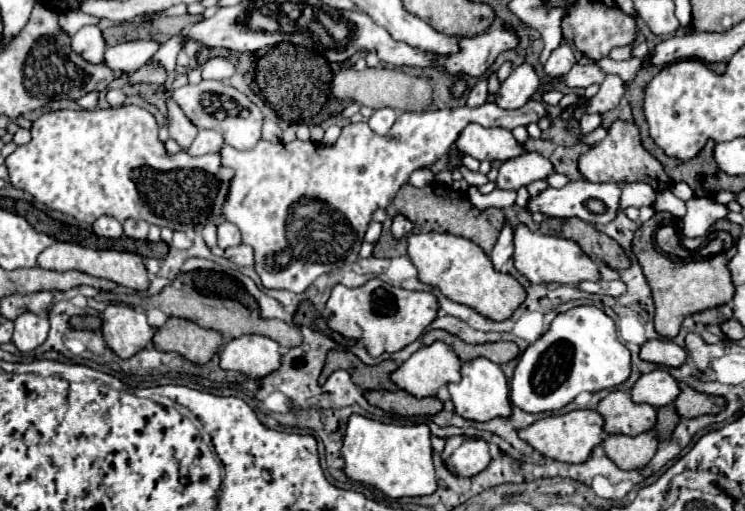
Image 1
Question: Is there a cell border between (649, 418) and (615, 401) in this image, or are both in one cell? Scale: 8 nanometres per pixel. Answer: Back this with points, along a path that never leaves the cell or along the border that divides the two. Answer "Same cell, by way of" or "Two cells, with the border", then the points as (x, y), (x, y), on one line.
Same cell, by way of (633, 413)

